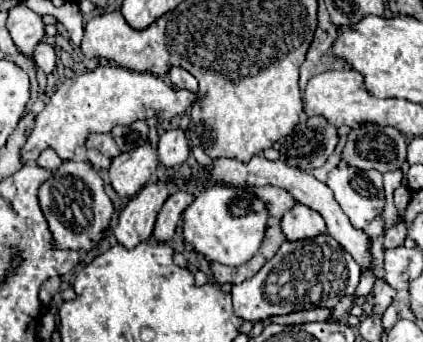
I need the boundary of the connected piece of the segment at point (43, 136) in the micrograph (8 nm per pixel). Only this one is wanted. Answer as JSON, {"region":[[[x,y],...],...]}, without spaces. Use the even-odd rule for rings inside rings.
{"region":[[[97,67],[95,71],[87,71],[87,73],[79,75],[79,77],[65,79],[57,87],[53,97],[45,105],[45,109],[35,117],[33,129],[27,135],[25,145],[21,147],[21,163],[35,161],[41,155],[41,151],[45,151],[49,147],[55,149],[55,153],[63,161],[73,159],[75,149],[85,145],[87,137],[93,135],[93,133],[109,133],[115,125],[129,125],[135,119],[149,119],[153,115],[159,117],[159,119],[171,119],[175,115],[183,115],[187,111],[187,107],[193,105],[195,99],[197,99],[195,93],[167,87],[161,77],[151,75],[151,73],[135,73],[135,71],[129,71],[129,69],[123,69],[123,67]]]}

